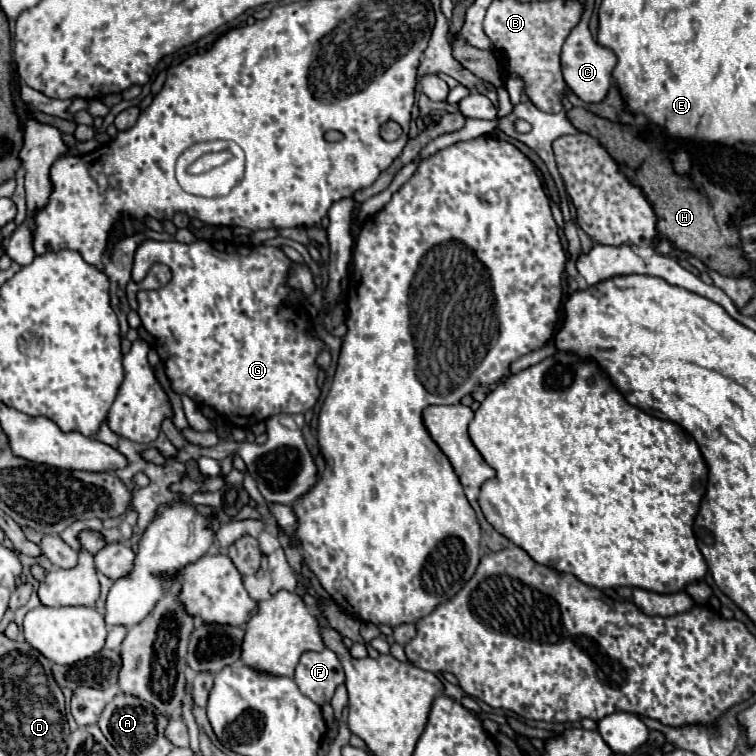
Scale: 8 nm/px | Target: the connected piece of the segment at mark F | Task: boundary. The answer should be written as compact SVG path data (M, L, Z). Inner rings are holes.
M325 648L321 652L303 652L293 680L303 696L323 706L331 700L335 688L345 682L345 674L337 654L331 648Z

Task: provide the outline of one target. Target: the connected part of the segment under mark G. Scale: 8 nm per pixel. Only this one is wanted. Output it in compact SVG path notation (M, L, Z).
M145 240L139 244L139 248L135 250L135 264L133 264L133 282L141 282L147 274L147 270L151 268L151 262L163 262L171 268L171 282L159 290L141 290L137 292L137 300L139 307L137 312L143 320L145 330L157 340L157 354L161 356L161 360L165 362L167 368L167 376L171 380L171 386L177 394L187 394L189 398L193 398L195 402L203 402L213 406L219 414L229 416L231 420L239 422L241 428L251 428L253 424L267 420L269 416L275 414L297 414L297 412L307 412L315 406L315 402L319 400L319 386L317 386L317 372L319 368L315 366L315 358L317 354L323 350L323 340L309 340L309 314L305 310L295 310L291 306L283 306L283 298L289 294L289 288L285 286L287 282L287 274L289 274L289 264L291 260L279 250L279 247L273 247L266 244L258 246L244 246L243 254L241 252L217 252L207 240L195 240L191 244L183 244L177 240L171 242L157 242L157 240Z

